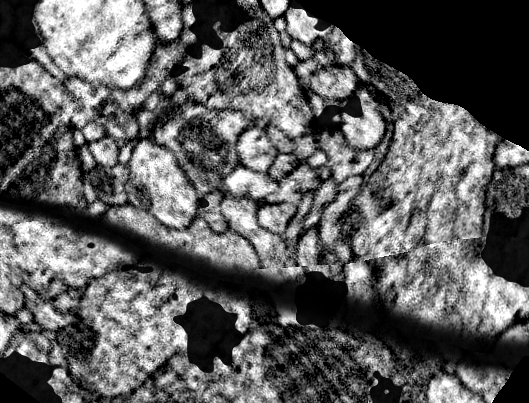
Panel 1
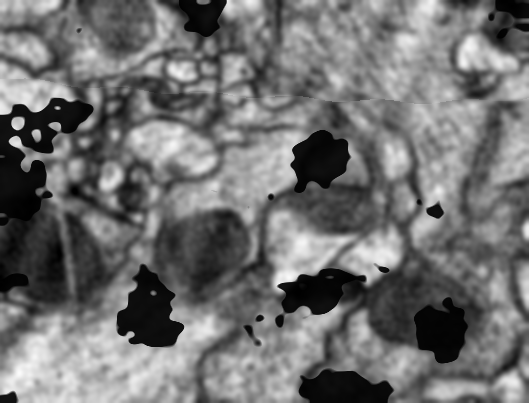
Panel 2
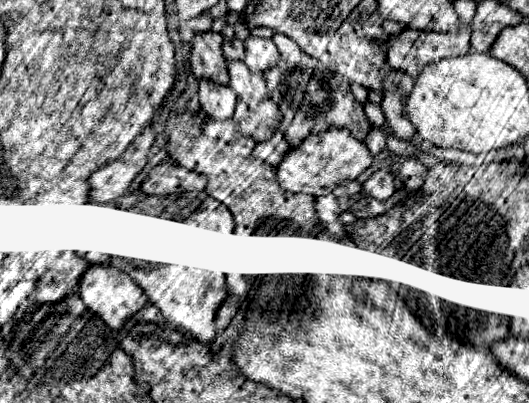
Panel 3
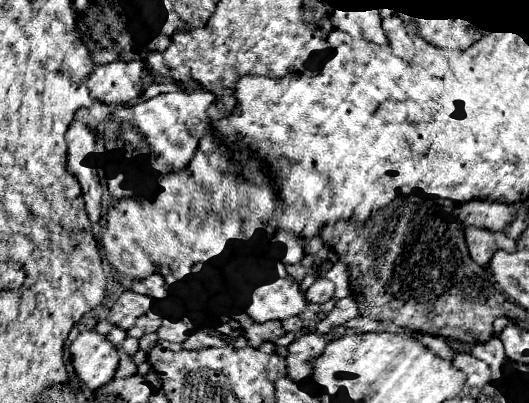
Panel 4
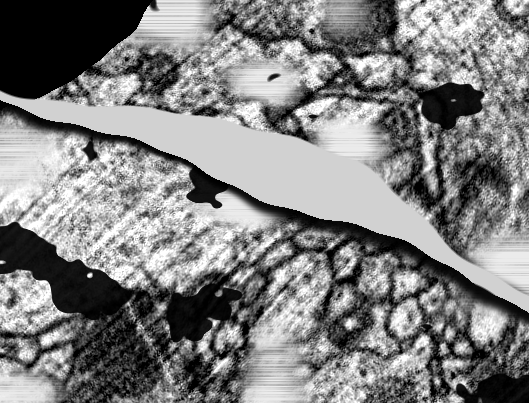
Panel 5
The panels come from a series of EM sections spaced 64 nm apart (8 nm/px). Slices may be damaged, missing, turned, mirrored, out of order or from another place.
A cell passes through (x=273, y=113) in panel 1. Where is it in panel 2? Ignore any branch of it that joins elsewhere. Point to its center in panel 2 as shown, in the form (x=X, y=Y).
(x=113, y=22)

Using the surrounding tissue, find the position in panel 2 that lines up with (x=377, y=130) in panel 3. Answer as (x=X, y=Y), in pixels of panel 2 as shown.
(x=111, y=121)

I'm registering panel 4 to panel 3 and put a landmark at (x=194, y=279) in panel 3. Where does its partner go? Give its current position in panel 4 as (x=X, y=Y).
(x=178, y=126)

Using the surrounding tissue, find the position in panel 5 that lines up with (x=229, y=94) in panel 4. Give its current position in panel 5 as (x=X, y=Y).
(x=269, y=115)

